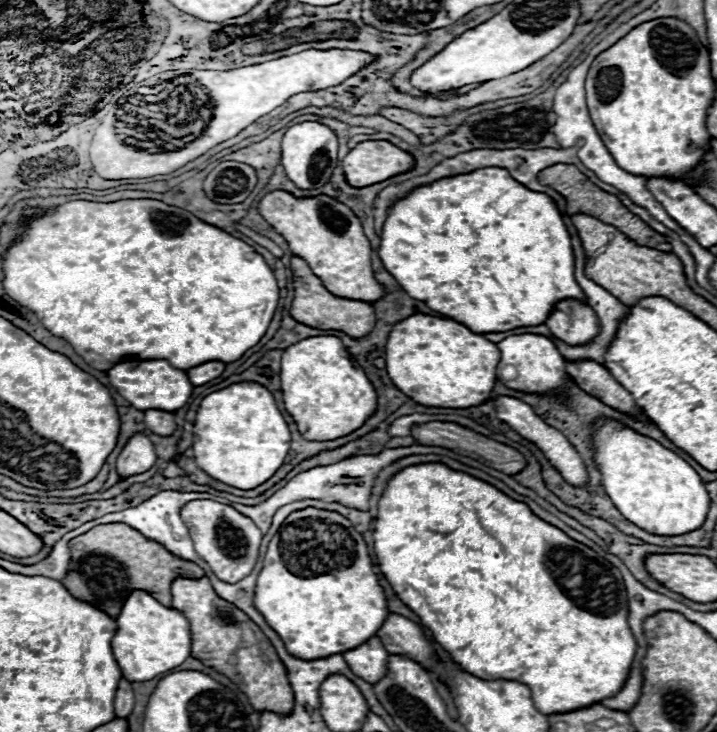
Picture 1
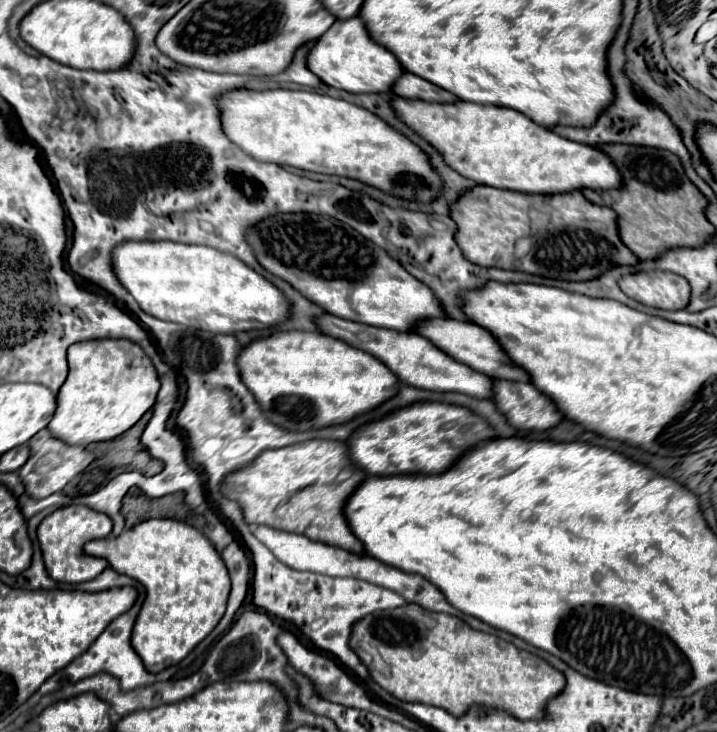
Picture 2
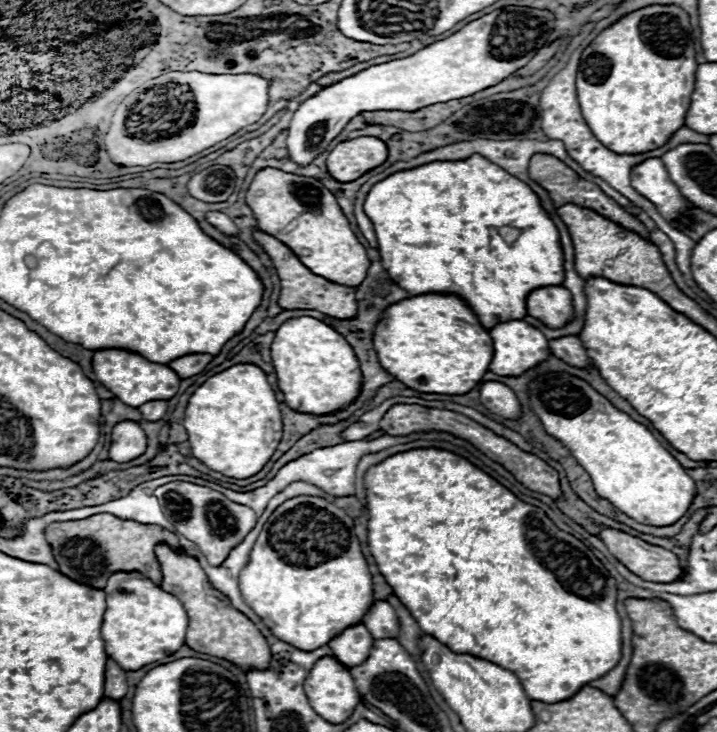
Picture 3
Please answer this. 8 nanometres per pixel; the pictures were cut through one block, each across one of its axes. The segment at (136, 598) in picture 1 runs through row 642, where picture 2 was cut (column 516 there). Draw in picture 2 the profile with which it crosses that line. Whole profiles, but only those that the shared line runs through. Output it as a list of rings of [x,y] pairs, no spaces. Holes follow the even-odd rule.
[[[398,98],[394,110],[412,130],[438,148],[454,170],[484,186],[530,194],[566,194],[584,188],[618,190],[624,186],[624,178],[608,154],[566,140],[510,108],[462,100],[456,104],[430,104]]]

